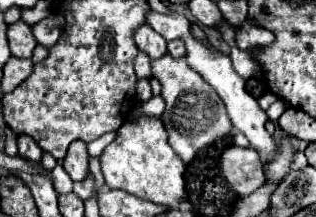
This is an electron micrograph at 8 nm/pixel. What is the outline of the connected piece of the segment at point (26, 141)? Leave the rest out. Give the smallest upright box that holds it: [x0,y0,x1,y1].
[17,135,43,163]

